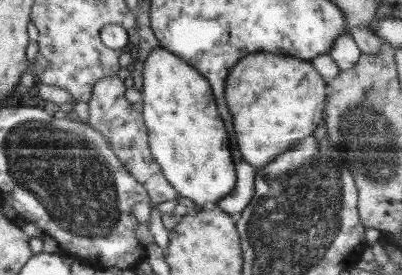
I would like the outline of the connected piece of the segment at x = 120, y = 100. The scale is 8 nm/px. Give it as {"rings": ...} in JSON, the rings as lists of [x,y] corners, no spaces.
{"rings":[[[104,77],[98,81],[93,89],[93,97],[88,101],[90,117],[87,124],[109,138],[113,152],[125,164],[125,168],[129,169],[129,172],[148,190],[148,201],[152,201],[152,205],[172,201],[178,197],[178,193],[173,185],[168,183],[165,174],[161,172],[161,166],[153,157],[149,146],[149,133],[146,133],[145,119],[142,119],[143,115],[132,109],[124,93],[126,93],[124,81],[118,77]]]}

